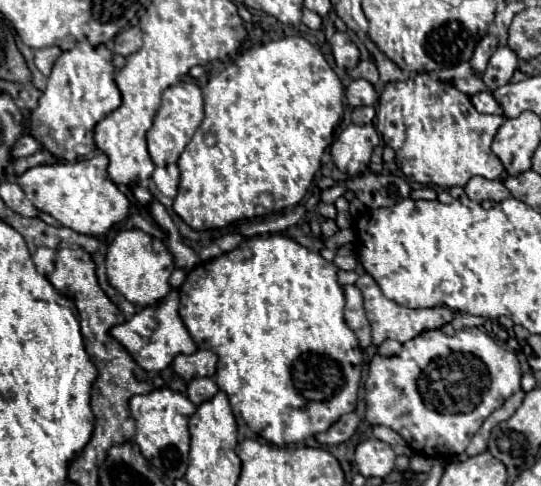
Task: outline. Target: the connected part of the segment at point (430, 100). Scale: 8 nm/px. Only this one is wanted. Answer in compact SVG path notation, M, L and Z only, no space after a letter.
M427 74L385 86L377 108L377 130L397 154L397 166L409 182L441 188L465 186L473 176L495 180L503 166L491 152L491 142L503 116L479 114L469 96L453 84L435 82Z

